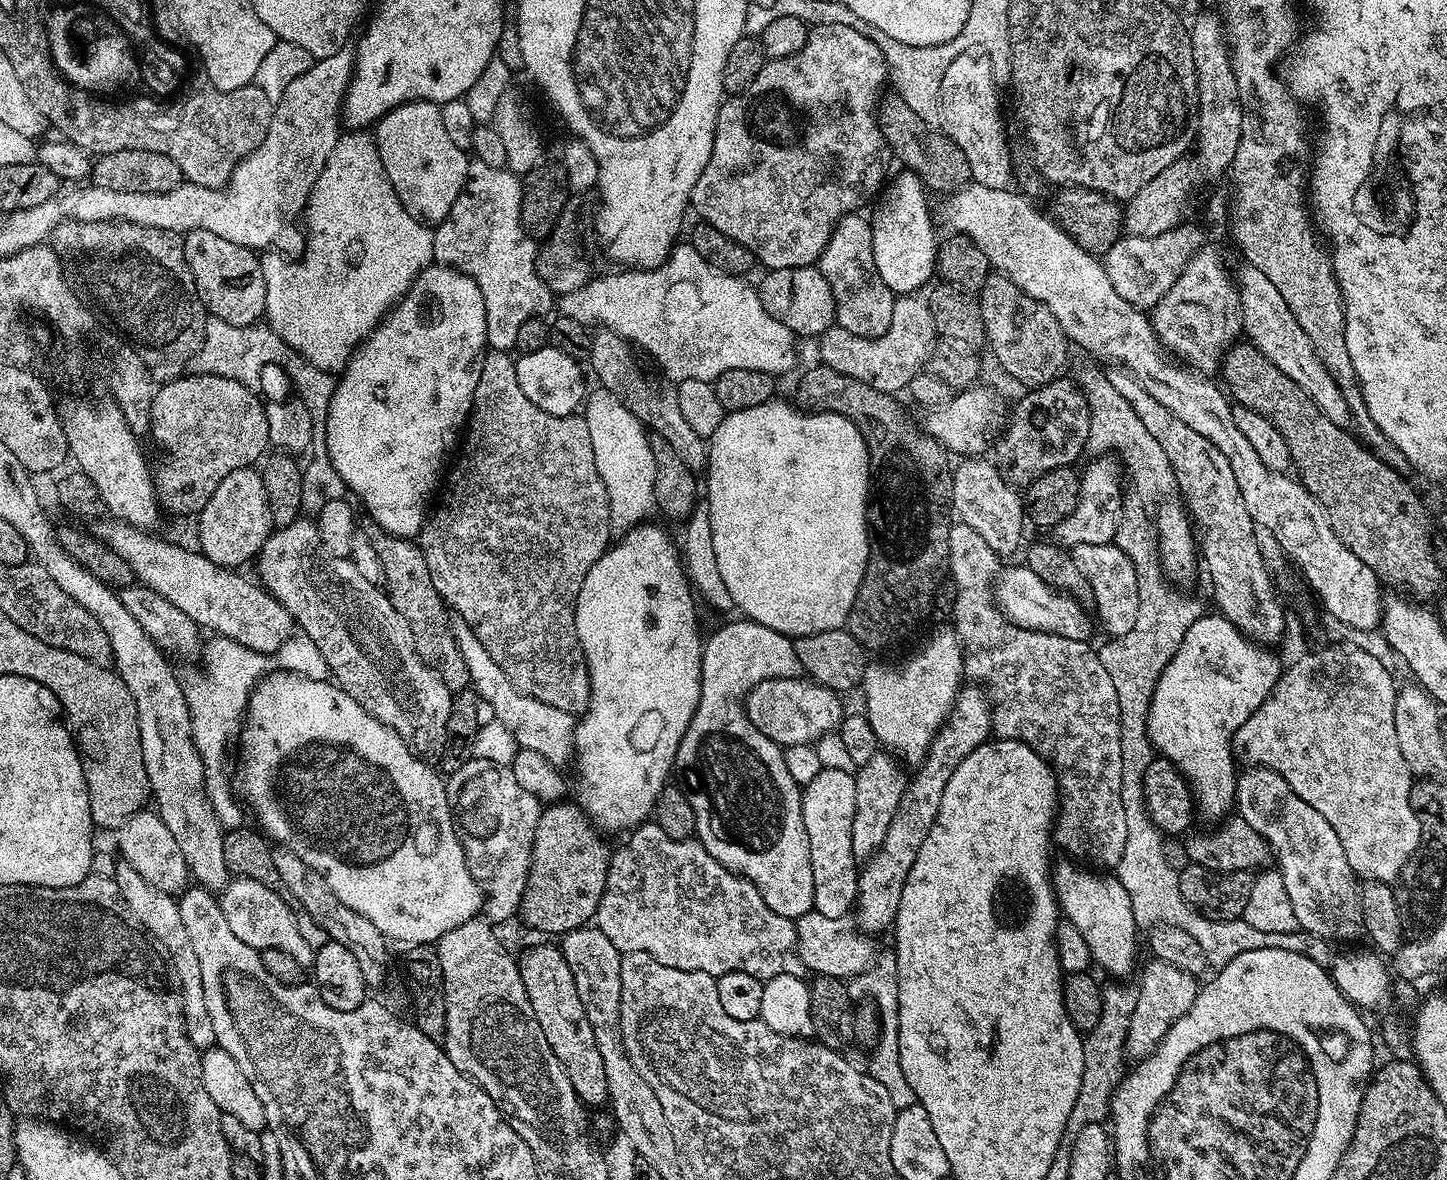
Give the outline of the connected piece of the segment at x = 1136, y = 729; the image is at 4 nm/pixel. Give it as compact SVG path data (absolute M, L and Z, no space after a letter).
M1103 371L1090 373L1082 380L1082 387L1090 410L1087 451L1096 452L1092 454L1115 454L1126 469L1124 507L1120 510L1114 543L1122 554L1126 554L1126 558L1130 558L1130 562L1134 562L1134 574L1138 578L1138 618L1134 621L1134 630L1125 636L1109 639L1109 644L1099 649L1102 666L1106 666L1106 674L1110 674L1114 691L1118 694L1122 734L1122 811L1126 818L1126 850L1122 850L1122 858L1116 863L1114 875L1130 896L1137 929L1148 930L1157 924L1169 924L1178 930L1186 930L1186 934L1190 934L1190 938L1202 946L1213 969L1223 968L1246 950L1291 950L1292 932L1266 934L1262 930L1254 930L1254 926L1242 918L1211 920L1195 912L1182 898L1178 890L1178 875L1168 865L1168 856L1164 853L1165 837L1148 817L1142 778L1146 774L1146 766L1150 766L1154 759L1154 749L1148 737L1150 702L1162 670L1166 670L1170 658L1174 658L1178 646L1182 646L1186 630L1194 626L1197 618L1205 615L1206 608L1202 601L1183 596L1180 593L1183 591L1173 587L1160 564L1160 542L1156 539L1154 519L1158 511L1156 502L1163 492L1177 491L1178 488L1170 458L1166 458L1166 450L1157 448L1156 440L1150 430L1146 430L1142 418L1138 418L1130 402L1126 402L1126 398L1122 398L1122 394L1110 386Z

